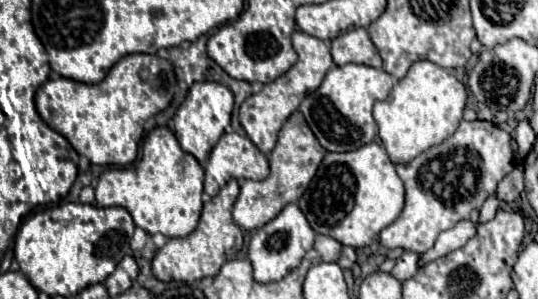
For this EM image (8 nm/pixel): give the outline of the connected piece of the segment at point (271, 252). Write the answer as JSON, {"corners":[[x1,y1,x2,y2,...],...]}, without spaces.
{"corners":[[287,205,277,219,269,221,265,227,257,229,249,243,249,261,253,265,253,277,259,283,271,283,283,279,287,273,299,267,303,255,313,247,315,231,307,223,303,211,297,205]]}

